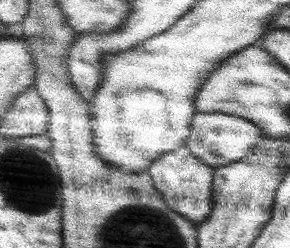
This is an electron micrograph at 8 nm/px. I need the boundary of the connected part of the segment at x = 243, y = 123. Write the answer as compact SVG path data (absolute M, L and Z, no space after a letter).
M200 112L193 119L193 133L185 145L202 163L217 168L250 155L254 146L266 136L258 125L244 117L222 112Z

